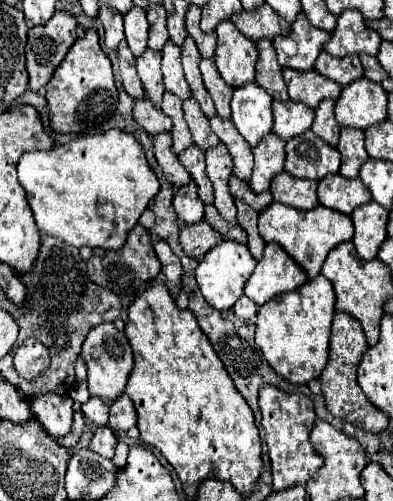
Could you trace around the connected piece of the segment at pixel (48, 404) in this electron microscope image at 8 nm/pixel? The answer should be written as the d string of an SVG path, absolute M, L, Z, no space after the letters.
M44 393L44 395L26 395L26 401L34 417L44 425L48 435L64 437L72 427L72 399L68 395Z

